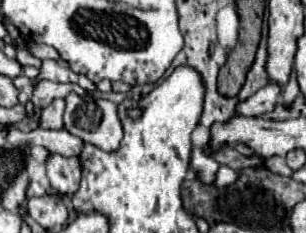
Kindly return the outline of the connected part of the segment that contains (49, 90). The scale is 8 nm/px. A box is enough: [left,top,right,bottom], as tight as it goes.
[33,80,87,108]

